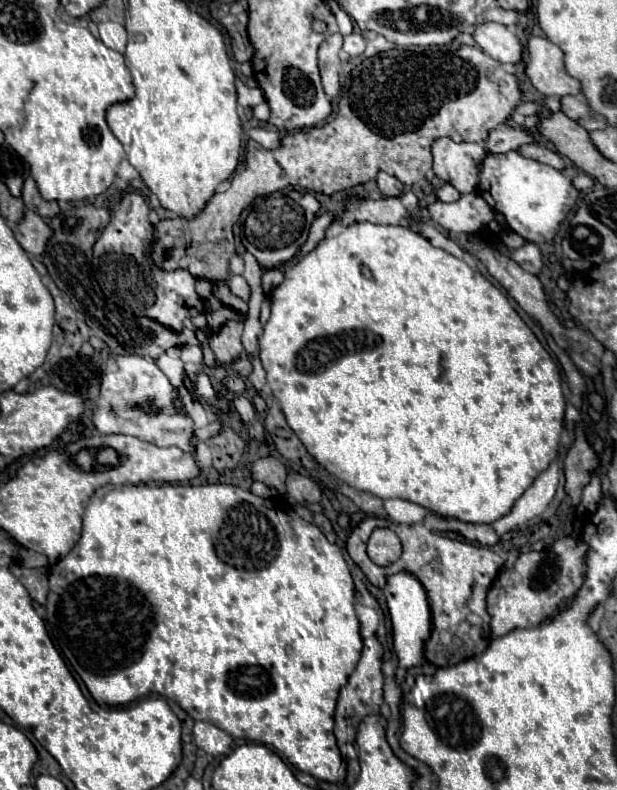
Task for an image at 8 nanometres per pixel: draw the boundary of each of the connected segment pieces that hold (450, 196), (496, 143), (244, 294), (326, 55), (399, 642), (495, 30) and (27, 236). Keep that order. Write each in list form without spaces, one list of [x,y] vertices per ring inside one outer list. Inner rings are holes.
[[[445,183],[445,185],[437,187],[437,197],[439,197],[443,203],[451,203],[451,201],[457,201],[457,199],[461,197],[461,193],[459,193],[453,185]]]
[[[499,125],[489,131],[489,137],[485,139],[485,151],[487,153],[507,153],[511,149],[517,149],[519,145],[531,143],[533,137],[525,129],[513,129],[509,125]]]
[[[231,275],[229,289],[231,289],[233,295],[241,297],[243,301],[249,301],[249,297],[251,297],[251,287],[249,287],[249,283],[245,281],[243,275]]]
[[[335,33],[335,35],[327,37],[319,47],[319,71],[321,71],[325,93],[329,97],[337,95],[337,91],[339,91],[339,67],[341,67],[339,51],[341,51],[341,45],[343,45],[343,37],[339,33]]]
[[[395,573],[387,579],[387,585],[383,587],[385,601],[389,607],[391,623],[393,623],[393,649],[399,657],[399,667],[397,667],[397,681],[403,681],[405,671],[409,665],[421,665],[423,663],[423,643],[429,637],[431,631],[431,611],[429,611],[429,601],[423,585],[419,583],[417,577],[411,573]]]
[[[481,23],[475,25],[473,31],[475,43],[495,61],[499,63],[517,63],[521,59],[521,43],[519,39],[501,23]]]
[[[25,209],[25,215],[19,221],[19,225],[15,225],[13,233],[15,233],[15,239],[19,241],[19,245],[35,257],[39,257],[43,253],[45,243],[51,237],[49,225],[35,211],[29,211],[29,209]]]

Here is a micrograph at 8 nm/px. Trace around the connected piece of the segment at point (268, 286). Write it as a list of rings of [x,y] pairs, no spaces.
[[[279,267],[265,269],[263,275],[261,275],[261,287],[263,287],[263,293],[271,293],[281,281],[283,281],[283,271],[281,271]]]

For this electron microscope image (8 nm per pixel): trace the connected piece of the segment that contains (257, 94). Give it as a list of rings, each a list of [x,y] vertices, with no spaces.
[[[239,77],[235,79],[235,87],[237,87],[237,103],[239,105],[259,105],[265,101],[261,89],[247,87]]]

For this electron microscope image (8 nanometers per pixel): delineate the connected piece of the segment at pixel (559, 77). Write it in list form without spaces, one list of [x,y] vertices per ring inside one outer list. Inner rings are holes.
[[[531,35],[527,41],[527,65],[525,65],[525,75],[529,77],[529,81],[533,83],[533,87],[541,93],[541,95],[553,95],[553,97],[563,97],[563,95],[577,95],[579,93],[579,81],[569,77],[563,69],[563,51],[551,43],[545,37],[537,37]]]

